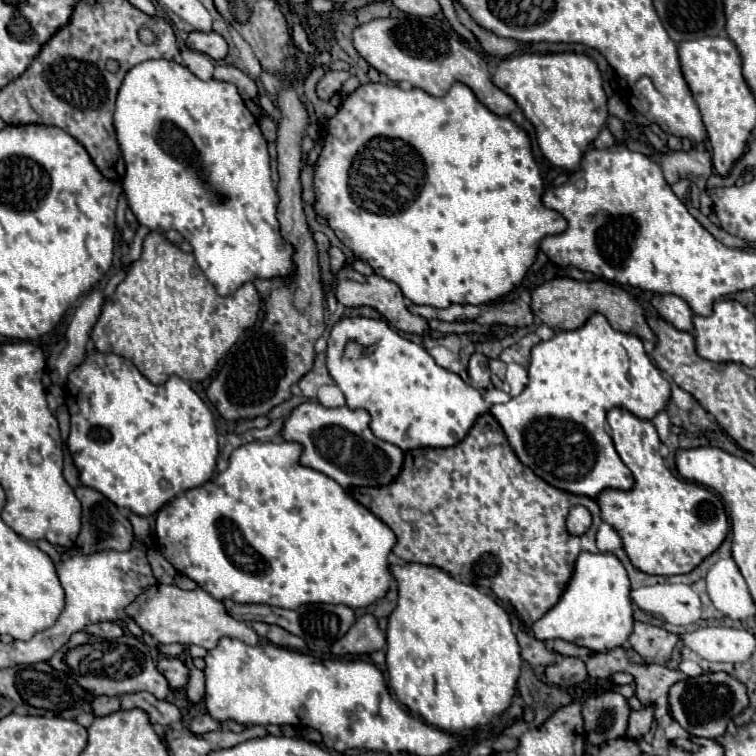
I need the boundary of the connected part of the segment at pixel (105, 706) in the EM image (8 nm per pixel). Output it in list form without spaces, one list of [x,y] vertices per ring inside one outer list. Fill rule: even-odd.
[[[96,696],[92,700],[92,712],[94,712],[94,716],[106,716],[106,714],[112,714],[116,710],[120,710],[120,698],[118,696],[112,696],[112,698],[108,698],[108,696]]]

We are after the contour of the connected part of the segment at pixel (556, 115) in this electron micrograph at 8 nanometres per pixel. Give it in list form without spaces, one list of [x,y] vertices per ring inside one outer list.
[[[514,54],[504,58],[492,76],[492,84],[516,100],[536,130],[542,154],[558,168],[574,172],[586,146],[598,136],[608,118],[602,76],[594,60],[584,54]]]

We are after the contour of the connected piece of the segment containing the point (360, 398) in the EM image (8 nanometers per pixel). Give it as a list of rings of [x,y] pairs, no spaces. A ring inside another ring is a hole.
[[[352,318],[340,324],[340,336],[332,338],[328,342],[328,372],[338,384],[338,388],[346,396],[348,408],[364,408],[370,412],[372,422],[370,430],[376,434],[376,438],[386,440],[390,444],[396,444],[402,450],[414,450],[414,448],[446,448],[454,446],[464,440],[472,424],[480,414],[486,414],[490,410],[490,404],[484,402],[480,392],[466,384],[458,374],[448,372],[446,368],[440,368],[434,358],[418,344],[402,338],[396,330],[392,330],[384,320],[370,320],[370,318]]]

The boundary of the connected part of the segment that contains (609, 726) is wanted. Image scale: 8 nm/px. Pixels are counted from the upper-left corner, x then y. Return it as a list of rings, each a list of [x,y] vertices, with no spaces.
[[[604,692],[590,696],[582,704],[582,716],[586,726],[586,738],[590,744],[602,744],[624,736],[628,726],[628,702],[616,692]]]

